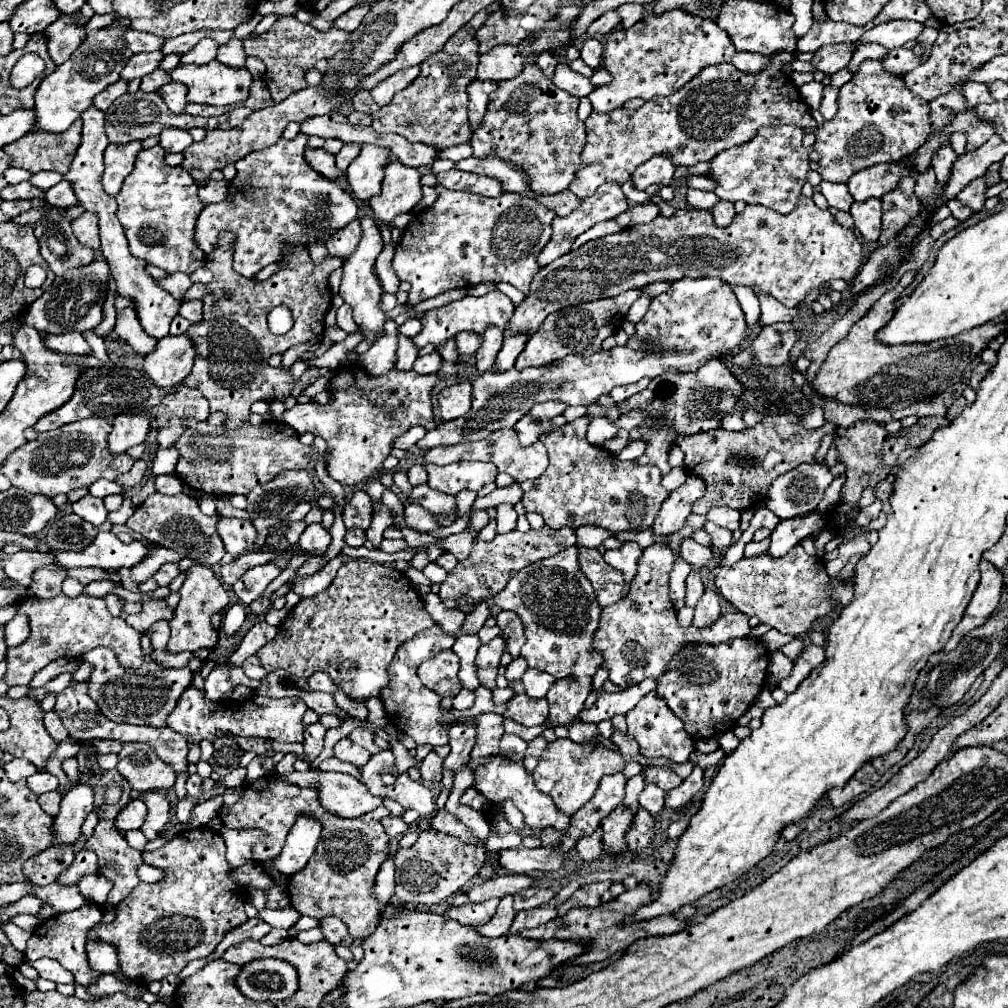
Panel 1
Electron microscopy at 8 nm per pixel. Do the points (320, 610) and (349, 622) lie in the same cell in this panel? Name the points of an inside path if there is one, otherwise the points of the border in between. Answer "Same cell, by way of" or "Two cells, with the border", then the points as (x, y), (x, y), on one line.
Same cell, by way of (334, 618)

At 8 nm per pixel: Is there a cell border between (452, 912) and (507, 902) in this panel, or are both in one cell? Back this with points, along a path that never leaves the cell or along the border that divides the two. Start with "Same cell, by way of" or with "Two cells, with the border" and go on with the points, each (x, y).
Two cells, with the border (476, 928), (493, 917), (500, 900)

